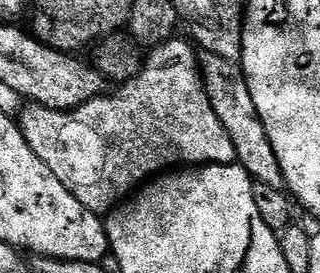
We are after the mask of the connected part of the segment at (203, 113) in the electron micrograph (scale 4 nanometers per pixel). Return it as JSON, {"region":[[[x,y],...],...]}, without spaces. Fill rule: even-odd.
{"region":[[[172,39],[164,42],[163,45],[152,48],[146,54],[141,72],[133,79],[122,82],[116,88],[119,89],[116,93],[110,93],[110,91],[104,92],[93,100],[86,101],[84,105],[79,105],[75,109],[68,109],[66,111],[62,109],[50,109],[44,105],[36,105],[34,103],[28,104],[22,110],[17,124],[22,129],[23,137],[29,143],[29,147],[37,155],[37,159],[41,159],[45,163],[45,167],[49,167],[49,171],[53,171],[53,175],[57,175],[57,179],[61,179],[63,186],[86,207],[89,213],[98,213],[100,215],[110,214],[111,210],[116,208],[128,194],[138,190],[148,179],[154,178],[156,175],[162,174],[172,167],[236,164],[233,139],[229,139],[229,131],[225,131],[225,127],[221,127],[221,119],[217,119],[217,111],[213,111],[213,103],[209,99],[206,87],[203,86],[203,79],[200,73],[201,61],[197,56],[196,46],[190,40],[187,41]]]}

